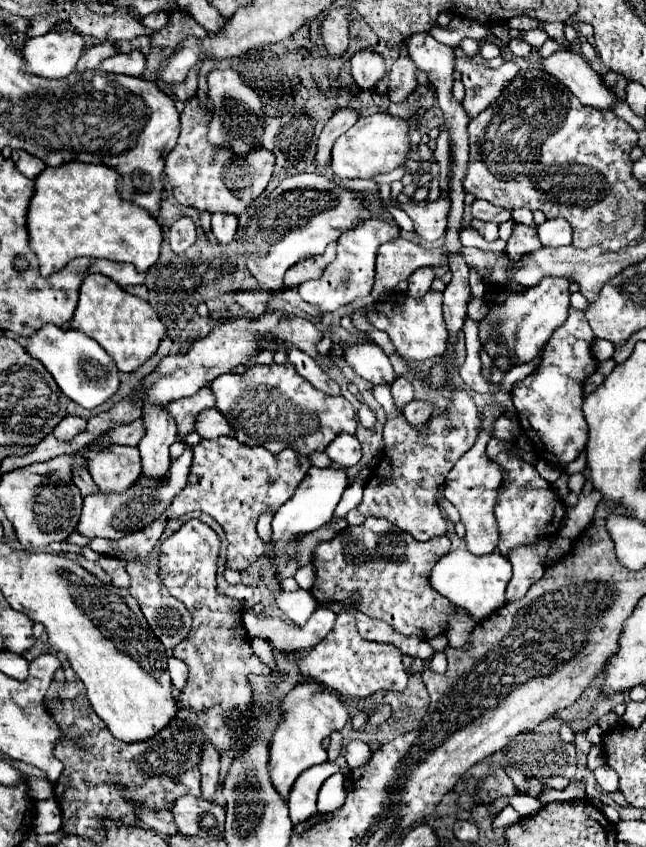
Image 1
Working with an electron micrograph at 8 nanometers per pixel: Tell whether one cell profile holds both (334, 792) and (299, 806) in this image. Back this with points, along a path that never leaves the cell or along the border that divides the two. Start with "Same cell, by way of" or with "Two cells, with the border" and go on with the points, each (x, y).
Two cells, with the border (317, 812), (317, 798), (319, 795), (320, 787), (324, 784), (324, 781), (328, 779), (328, 777), (331, 777), (335, 774)

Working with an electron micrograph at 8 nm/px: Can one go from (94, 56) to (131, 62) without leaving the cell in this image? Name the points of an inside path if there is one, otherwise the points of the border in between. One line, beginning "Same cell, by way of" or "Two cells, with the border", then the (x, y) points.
Two cells, with the border (98, 71), (100, 63), (102, 63), (104, 59), (107, 59), (108, 57), (113, 57), (114, 55), (117, 55), (119, 52)

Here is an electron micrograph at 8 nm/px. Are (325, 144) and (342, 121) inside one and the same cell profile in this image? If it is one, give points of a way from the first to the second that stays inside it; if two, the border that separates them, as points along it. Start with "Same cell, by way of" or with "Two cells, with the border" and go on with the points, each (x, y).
Same cell, by way of (336, 132)

